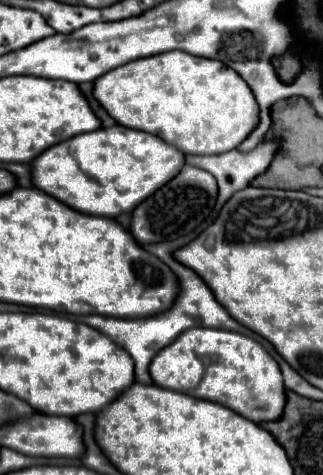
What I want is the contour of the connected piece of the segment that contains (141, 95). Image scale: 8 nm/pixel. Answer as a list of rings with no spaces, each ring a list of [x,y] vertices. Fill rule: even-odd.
[[[180,50],[128,62],[94,82],[94,98],[122,126],[142,130],[166,140],[184,154],[220,154],[234,150],[258,124],[258,104],[248,84],[218,60],[198,58]]]

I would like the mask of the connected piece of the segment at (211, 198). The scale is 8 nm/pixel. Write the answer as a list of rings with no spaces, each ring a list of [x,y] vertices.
[[[184,166],[172,180],[168,180],[168,184],[164,184],[164,188],[158,188],[158,192],[134,208],[130,218],[130,234],[138,244],[154,244],[184,236],[212,212],[216,196],[218,188],[212,174],[194,166]]]

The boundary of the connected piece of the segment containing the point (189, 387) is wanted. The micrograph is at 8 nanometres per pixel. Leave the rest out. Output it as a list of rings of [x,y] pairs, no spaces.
[[[190,328],[156,354],[150,364],[150,376],[156,386],[222,404],[256,424],[278,420],[286,404],[276,360],[254,338],[238,332]]]

